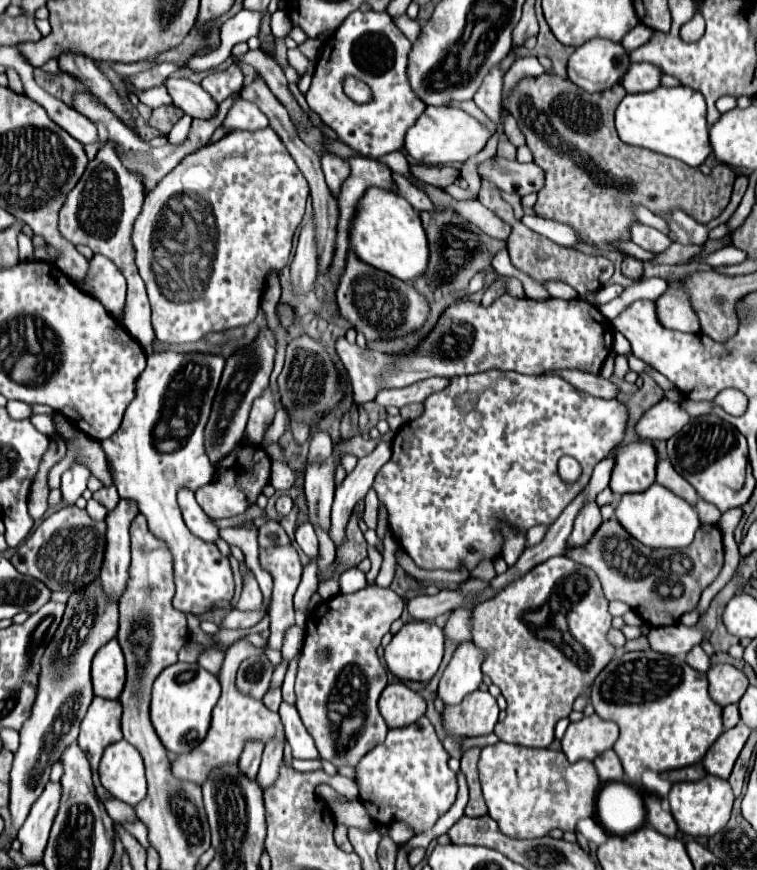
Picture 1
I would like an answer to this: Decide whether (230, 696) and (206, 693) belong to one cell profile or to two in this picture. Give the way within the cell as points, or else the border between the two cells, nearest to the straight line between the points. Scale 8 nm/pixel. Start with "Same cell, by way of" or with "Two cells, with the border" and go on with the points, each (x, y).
Two cells, with the border (177, 756), (193, 751), (195, 747), (198, 747), (205, 740), (210, 729), (213, 709), (221, 696), (222, 689), (218, 676)

